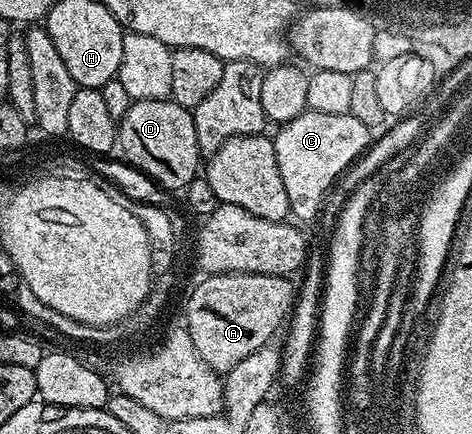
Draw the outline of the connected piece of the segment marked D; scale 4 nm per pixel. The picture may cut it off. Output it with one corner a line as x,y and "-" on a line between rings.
172,99
142,100
131,102
128,111
118,123
118,147
125,159
138,170
160,183
166,189
185,190
186,185
197,177
202,165
202,154
196,139
194,114

